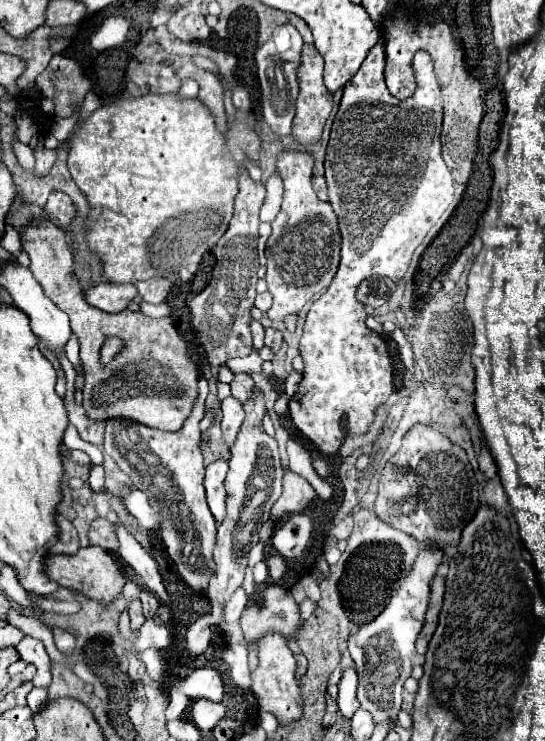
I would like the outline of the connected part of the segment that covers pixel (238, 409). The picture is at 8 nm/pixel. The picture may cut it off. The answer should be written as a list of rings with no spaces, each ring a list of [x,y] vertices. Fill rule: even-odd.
[[[226,397],[222,399],[222,433],[228,445],[232,445],[236,441],[236,435],[240,431],[240,425],[244,421],[244,409],[242,403],[234,397]]]

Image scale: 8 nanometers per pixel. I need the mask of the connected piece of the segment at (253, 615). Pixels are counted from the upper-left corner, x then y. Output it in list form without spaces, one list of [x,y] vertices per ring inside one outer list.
[[[268,585],[262,591],[262,601],[244,609],[240,625],[248,643],[260,641],[266,633],[280,633],[284,639],[292,639],[300,623],[300,609],[292,593],[280,585]]]

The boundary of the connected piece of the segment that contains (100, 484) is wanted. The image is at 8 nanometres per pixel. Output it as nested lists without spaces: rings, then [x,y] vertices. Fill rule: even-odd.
[[[92,465],[89,477],[91,489],[98,493],[104,492],[105,469],[103,466]]]

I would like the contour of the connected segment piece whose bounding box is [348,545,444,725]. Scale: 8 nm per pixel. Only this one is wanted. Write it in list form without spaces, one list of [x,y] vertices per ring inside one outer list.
[[[436,545],[420,551],[410,567],[410,573],[400,581],[396,593],[390,597],[386,609],[374,621],[360,625],[358,631],[348,639],[348,651],[356,663],[358,673],[358,703],[372,715],[376,725],[384,721],[396,723],[402,705],[404,681],[410,677],[412,657],[416,655],[414,643],[424,625],[430,599],[430,583],[436,577],[442,555],[444,549]]]

